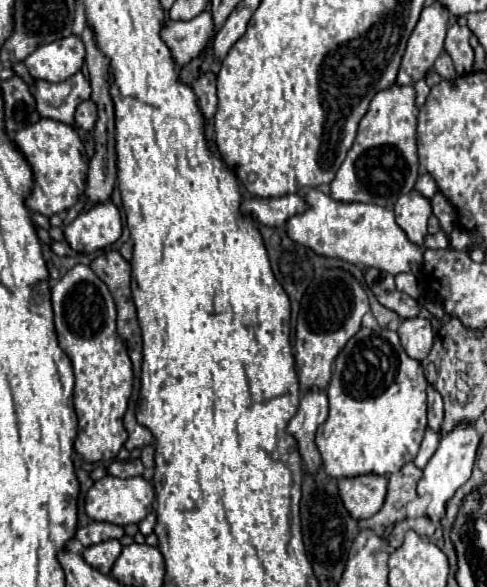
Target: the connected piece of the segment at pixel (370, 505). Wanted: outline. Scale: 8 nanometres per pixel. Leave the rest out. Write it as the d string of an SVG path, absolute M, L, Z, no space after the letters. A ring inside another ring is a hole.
M356 476L356 478L340 478L338 490L344 502L344 508L352 514L354 520L374 516L386 498L386 476Z

